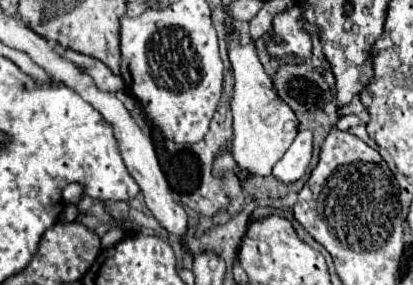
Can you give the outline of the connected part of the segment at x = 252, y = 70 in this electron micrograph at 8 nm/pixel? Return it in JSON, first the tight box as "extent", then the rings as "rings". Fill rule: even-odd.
{"extent":[225,24,297,182],"rings":[[[225,24],[227,28],[227,52],[233,66],[235,76],[235,94],[231,100],[233,114],[233,160],[239,170],[247,172],[241,180],[247,182],[253,176],[268,176],[275,162],[287,152],[291,142],[297,136],[297,118],[293,110],[279,98],[273,90],[271,78],[265,74],[255,48],[243,48],[239,42],[239,30],[233,24]]]}

